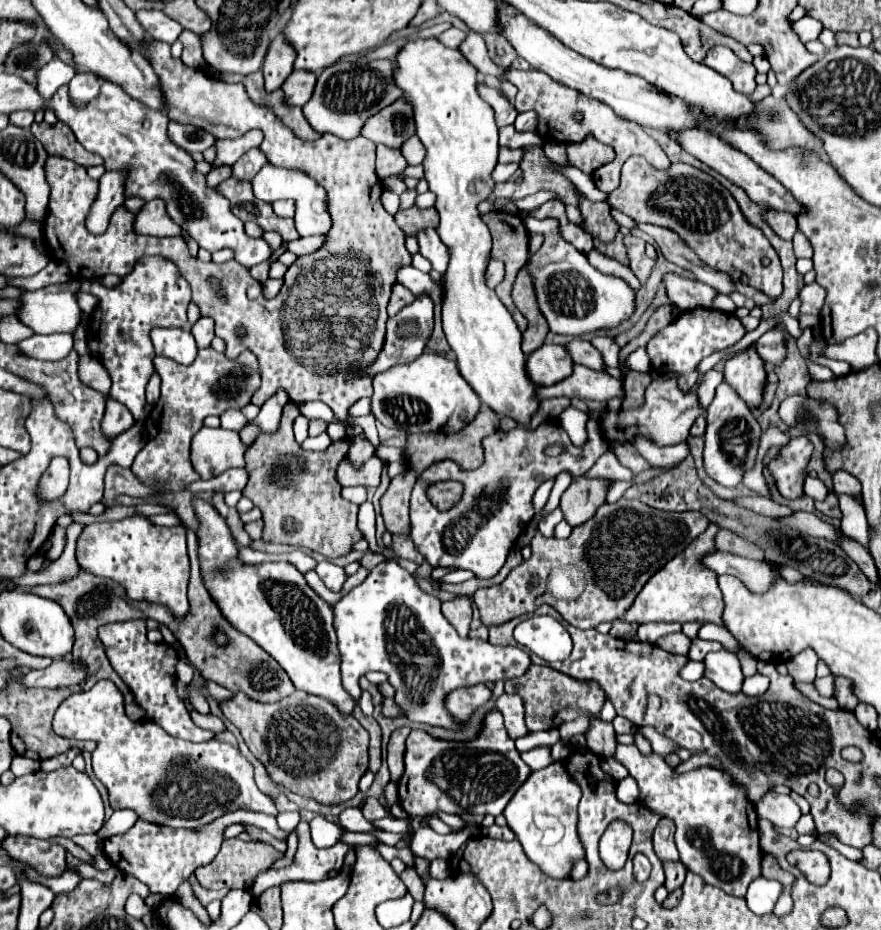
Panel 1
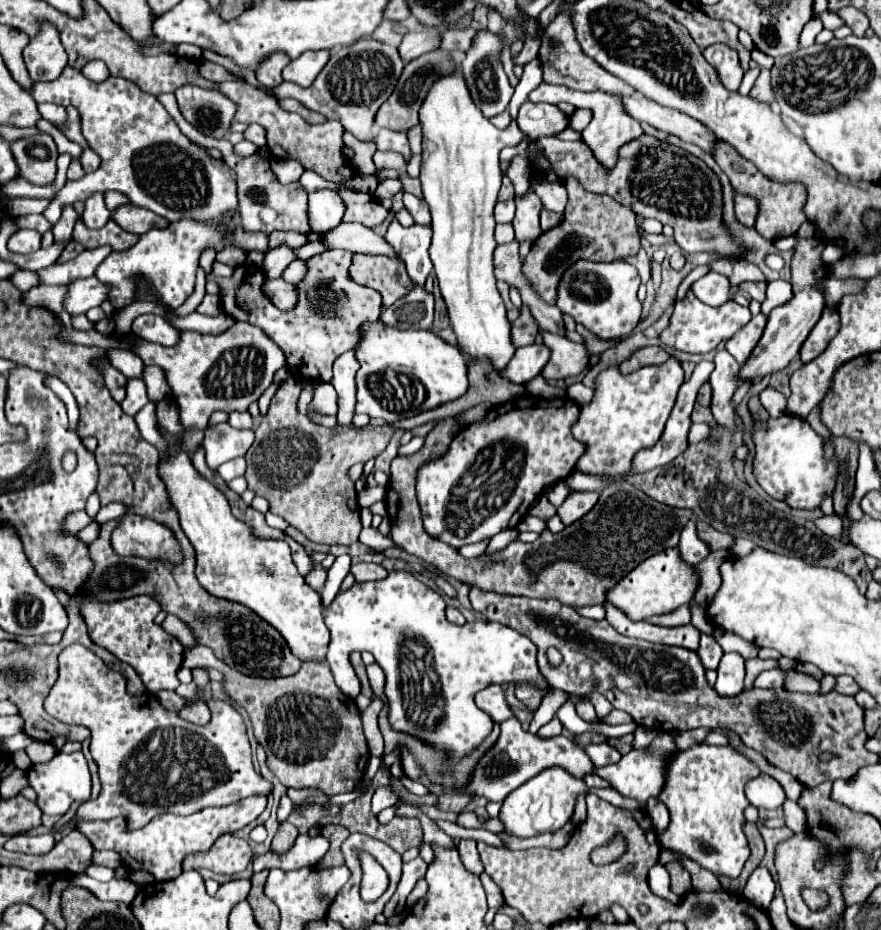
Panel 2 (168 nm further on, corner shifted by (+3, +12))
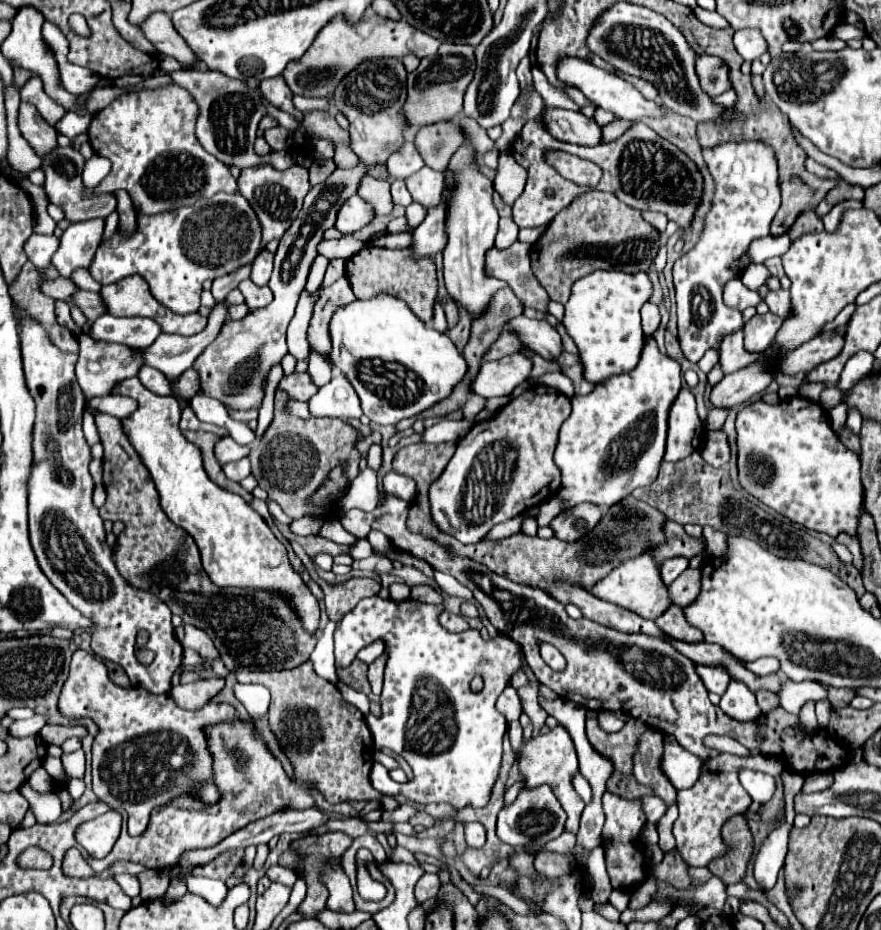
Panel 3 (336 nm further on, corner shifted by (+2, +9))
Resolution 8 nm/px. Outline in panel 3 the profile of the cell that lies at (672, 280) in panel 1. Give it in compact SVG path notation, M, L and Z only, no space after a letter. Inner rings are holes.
M740 278L728 280L728 282L724 284L722 296L724 296L724 304L726 304L728 308L736 308L736 310L744 310L744 308L748 308L748 306L756 306L756 304L762 300L762 298L758 296L758 292L746 288L746 286L740 282Z

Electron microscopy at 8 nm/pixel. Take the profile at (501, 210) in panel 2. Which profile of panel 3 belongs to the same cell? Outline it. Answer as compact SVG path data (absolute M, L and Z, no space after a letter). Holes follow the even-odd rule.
M512 216L500 218L498 234L496 234L496 248L508 248L510 244L516 242L516 236L518 236L518 226L512 220Z

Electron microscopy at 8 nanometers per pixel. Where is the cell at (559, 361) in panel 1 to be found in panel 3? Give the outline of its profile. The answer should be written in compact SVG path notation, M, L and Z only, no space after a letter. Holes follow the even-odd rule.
M510 354L494 362L484 362L476 382L472 384L472 392L490 398L490 396L508 396L516 386L526 382L532 372L532 360L524 354Z

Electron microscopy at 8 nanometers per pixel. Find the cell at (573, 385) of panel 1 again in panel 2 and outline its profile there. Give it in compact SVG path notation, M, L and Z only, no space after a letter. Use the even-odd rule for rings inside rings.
M539 329L539 333L543 337L543 343L551 351L549 361L541 371L545 379L567 379L571 375L579 375L585 369L585 365L589 363L585 345L573 343L567 337L549 333L545 329Z

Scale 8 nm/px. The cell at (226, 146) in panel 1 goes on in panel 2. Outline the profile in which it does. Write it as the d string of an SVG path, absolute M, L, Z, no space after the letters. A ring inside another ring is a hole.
M249 125L249 129L245 131L245 139L257 143L259 147L267 145L267 137L265 137L265 129L261 125Z

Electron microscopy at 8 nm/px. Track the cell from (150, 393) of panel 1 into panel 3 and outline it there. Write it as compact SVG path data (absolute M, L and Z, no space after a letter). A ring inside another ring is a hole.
M192 368L186 370L176 384L170 382L170 390L172 390L174 398L178 398L178 394L180 394L180 398L184 396L186 400L192 400L196 396L196 390L198 390L198 374Z

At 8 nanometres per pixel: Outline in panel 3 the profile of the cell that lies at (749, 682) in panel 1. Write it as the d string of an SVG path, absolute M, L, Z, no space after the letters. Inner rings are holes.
M784 678L780 684L780 690L778 690L780 706L794 714L798 714L798 710L804 702L808 702L808 700L816 702L820 698L826 698L826 690L818 682L812 682L812 680L794 682L790 678Z

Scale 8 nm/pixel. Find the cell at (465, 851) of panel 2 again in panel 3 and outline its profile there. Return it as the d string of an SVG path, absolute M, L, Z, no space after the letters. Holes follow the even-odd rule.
M472 822L472 824L466 824L466 844L470 848L482 848L486 842L486 830L482 824L478 822Z

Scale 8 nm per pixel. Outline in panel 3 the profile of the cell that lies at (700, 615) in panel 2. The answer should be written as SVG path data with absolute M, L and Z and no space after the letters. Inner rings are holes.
M758 658L754 662L742 662L746 670L752 670L756 676L768 676L768 674L776 674L780 672L780 660L778 658Z

